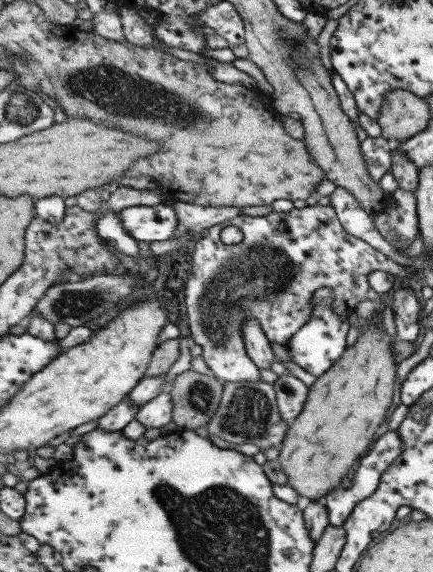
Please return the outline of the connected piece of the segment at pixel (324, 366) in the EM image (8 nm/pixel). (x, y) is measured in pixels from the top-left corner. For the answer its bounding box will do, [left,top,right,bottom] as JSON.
[287,287,350,378]

